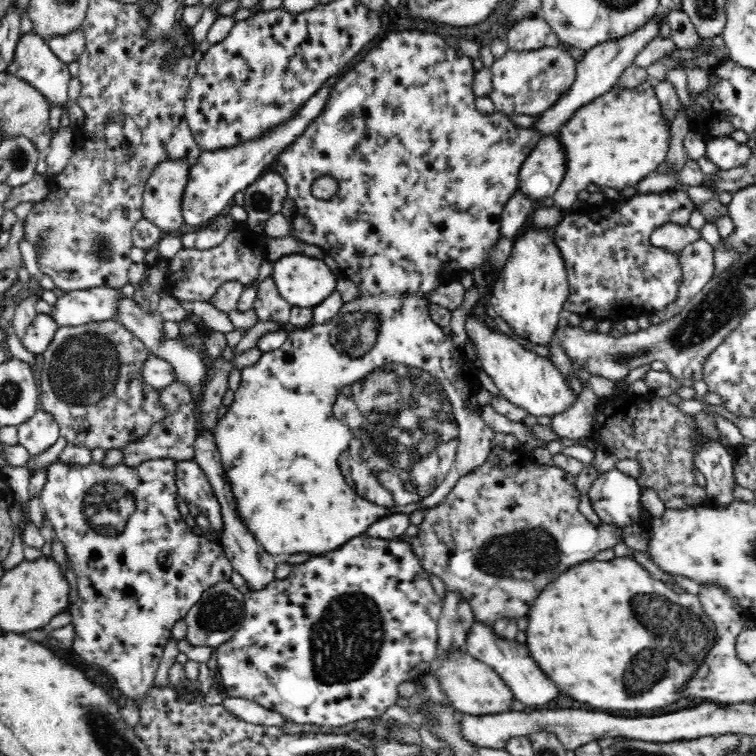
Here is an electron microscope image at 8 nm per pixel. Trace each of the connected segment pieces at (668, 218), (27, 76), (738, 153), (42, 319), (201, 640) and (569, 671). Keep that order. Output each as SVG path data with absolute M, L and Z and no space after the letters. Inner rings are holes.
M666 189L656 193L640 193L635 194L633 197L622 198L622 201L618 203L612 203L611 201L604 201L599 204L591 204L586 202L581 208L567 209L564 212L564 218L554 226L556 231L556 243L560 247L562 257L564 257L564 264L567 268L567 276L569 281L569 296L566 302L564 302L564 311L570 311L570 313L578 313L583 318L591 318L593 320L608 319L612 321L624 321L627 318L638 319L642 315L658 315L664 313L668 308L672 307L677 301L680 295L680 288L683 281L682 265L680 264L680 255L678 251L672 250L668 247L656 247L649 243L649 238L658 228L666 226L666 224L679 224L680 226L689 226L688 220L690 220L690 214L697 210L696 206L690 199L690 196L685 189Z
M31 32L24 34L24 36L20 35L15 48L14 60L12 60L12 64L8 66L8 73L22 81L22 83L26 83L26 85L35 88L47 102L51 103L51 106L61 108L60 125L69 126L68 106L70 102L68 100L68 86L71 76L68 72L67 64L60 62L60 60L56 58L56 55L48 48L44 39Z
M731 136L707 138L706 156L721 170L744 166L752 158L754 150L755 147L750 147L748 143L738 143Z
M37 314L22 339L23 345L33 355L42 355L50 347L58 328L52 315Z
M220 581L203 592L199 601L193 604L188 614L183 618L186 622L185 637L192 646L209 646L215 649L226 642L240 628L245 615L244 595L233 587L230 581Z
M616 557L608 562L586 561L562 572L534 601L525 632L530 654L562 692L594 709L622 712L660 710L684 700L686 684L694 678L718 636L716 623L704 611L698 595L678 593L652 578L634 560ZM648 604L656 608L656 616L654 610L648 615Z

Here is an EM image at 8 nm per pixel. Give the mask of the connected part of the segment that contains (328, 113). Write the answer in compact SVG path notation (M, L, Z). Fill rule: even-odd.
M390 32L376 46L372 46L354 68L341 75L340 80L330 89L328 100L320 114L310 121L305 130L284 148L274 161L272 169L286 179L288 196L296 206L290 219L294 227L294 238L317 246L322 256L330 256L338 266L339 276L354 282L358 296L350 302L344 302L338 314L328 320L327 324L310 324L287 332L287 340L283 346L273 352L263 352L257 364L244 368L240 385L234 391L233 402L227 406L228 411L219 418L213 431L224 476L227 476L226 480L236 499L238 516L262 551L272 557L281 554L323 556L326 552L344 546L348 540L366 533L374 522L389 514L410 514L415 510L434 508L446 498L459 478L488 460L495 433L484 423L480 414L481 406L477 394L482 387L478 374L474 374L477 369L476 361L469 360L464 350L454 344L449 329L433 322L430 308L434 305L429 300L429 295L440 286L450 284L463 270L472 271L489 260L490 252L501 237L501 212L504 205L509 196L518 189L519 172L524 160L543 136L536 127L518 126L509 115L483 115L474 107L474 99L477 97L473 91L476 73L472 69L472 61L468 56L464 56L460 49L452 49L445 38L440 36L424 36L420 32ZM322 176L330 176L337 182L334 196L327 199L316 198L310 192L312 184ZM342 450L350 454L340 456L340 462L344 464L340 464L338 468L336 462Z

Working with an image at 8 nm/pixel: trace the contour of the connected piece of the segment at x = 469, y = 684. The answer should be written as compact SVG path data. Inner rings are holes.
M458 647L438 648L430 666L430 673L436 677L438 686L446 694L450 704L466 715L483 715L508 712L511 709L512 691L504 684L500 675L484 662Z

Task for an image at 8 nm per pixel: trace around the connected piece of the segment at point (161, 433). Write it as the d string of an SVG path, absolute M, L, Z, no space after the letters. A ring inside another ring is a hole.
M176 377L168 386L157 389L157 392L159 392L161 408L164 410L164 418L154 422L152 428L148 430L148 434L132 437L131 441L128 441L120 449L120 452L122 452L120 463L124 466L136 468L137 465L142 464L144 461L166 457L178 461L194 459L198 416L194 391Z

